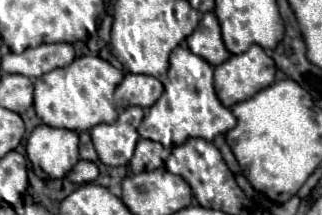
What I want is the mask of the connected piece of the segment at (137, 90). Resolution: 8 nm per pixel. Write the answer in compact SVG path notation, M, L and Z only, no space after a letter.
M125 73L123 81L117 85L117 89L113 93L113 101L115 101L117 109L131 107L131 105L149 109L159 99L163 90L163 83L157 77Z

